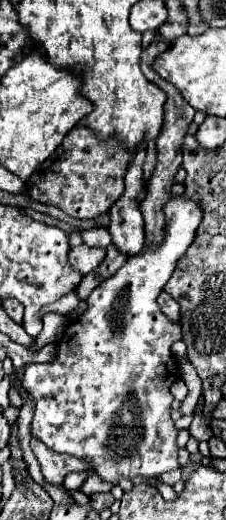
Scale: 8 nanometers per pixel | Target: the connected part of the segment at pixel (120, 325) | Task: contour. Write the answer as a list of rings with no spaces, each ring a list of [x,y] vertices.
[[[178,195],[164,205],[166,237],[164,241],[142,255],[130,257],[122,269],[102,281],[86,299],[88,309],[78,323],[68,325],[64,337],[58,343],[58,353],[50,363],[30,363],[22,385],[34,397],[36,411],[32,419],[32,437],[58,453],[68,453],[96,465],[96,473],[116,485],[120,477],[160,477],[166,471],[180,467],[174,421],[170,417],[172,393],[170,385],[178,379],[178,365],[170,353],[170,345],[180,339],[180,325],[172,325],[160,313],[156,303],[162,287],[168,283],[176,269],[176,261],[186,253],[194,241],[196,229],[202,221],[202,209],[198,201]]]

